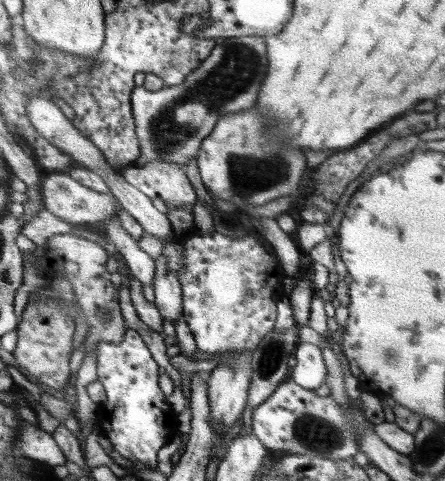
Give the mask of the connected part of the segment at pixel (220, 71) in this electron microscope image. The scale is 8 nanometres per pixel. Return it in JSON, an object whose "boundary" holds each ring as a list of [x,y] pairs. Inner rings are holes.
{"boundary":[[[260,36],[225,39],[211,55],[184,79],[181,85],[152,91],[135,86],[131,94],[135,135],[142,155],[133,164],[138,168],[155,160],[186,165],[199,154],[202,142],[225,114],[244,112],[254,106],[258,88],[264,80],[266,40]]]}

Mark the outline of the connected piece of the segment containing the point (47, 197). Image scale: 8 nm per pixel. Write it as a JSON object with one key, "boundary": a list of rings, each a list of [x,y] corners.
{"boundary":[[[51,173],[41,183],[41,201],[43,208],[52,212],[70,225],[82,225],[86,222],[96,223],[108,220],[119,212],[119,202],[114,196],[104,196],[102,192],[94,192],[67,173]]]}

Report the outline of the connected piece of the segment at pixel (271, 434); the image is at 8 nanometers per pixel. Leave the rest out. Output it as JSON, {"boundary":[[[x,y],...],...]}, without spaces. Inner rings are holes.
{"boundary":[[[289,377],[252,412],[251,432],[271,451],[352,461],[360,451],[359,434],[352,425],[354,422],[332,398],[320,397],[315,390],[302,388],[302,385],[296,384]]]}

